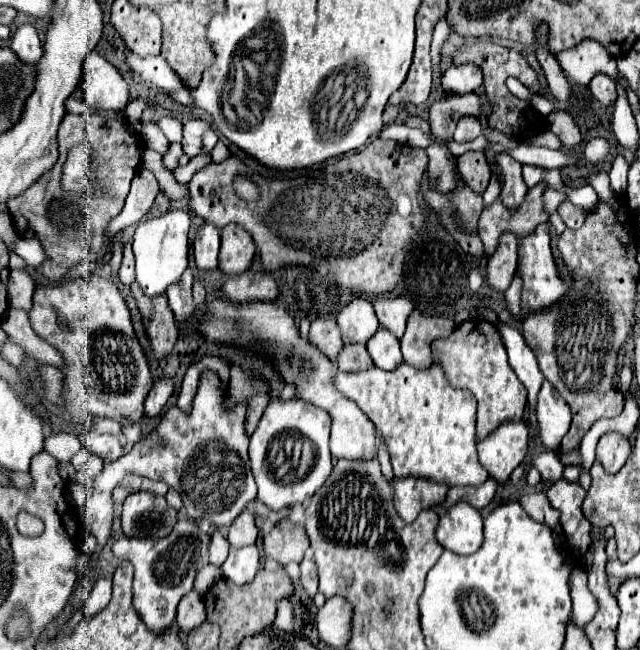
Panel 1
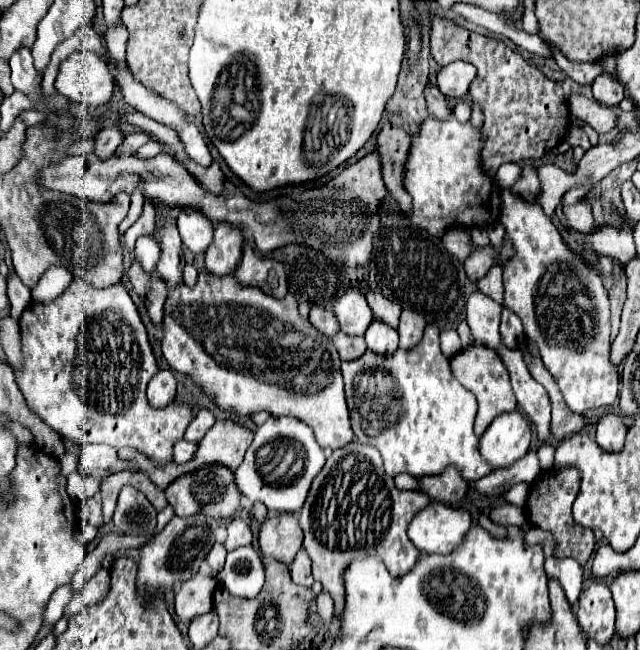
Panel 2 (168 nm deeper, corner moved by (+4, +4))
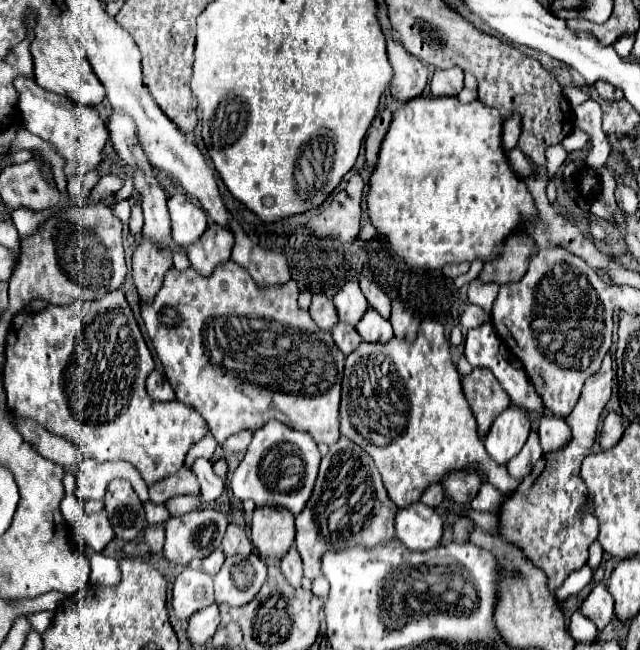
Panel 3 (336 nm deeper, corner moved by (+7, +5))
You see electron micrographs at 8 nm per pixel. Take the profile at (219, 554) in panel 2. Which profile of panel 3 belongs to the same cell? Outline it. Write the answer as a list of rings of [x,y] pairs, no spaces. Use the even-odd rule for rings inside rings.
[[[216,549],[212,551],[208,557],[202,559],[202,569],[208,573],[208,575],[216,575],[220,569],[222,569],[222,563],[224,563],[224,553],[222,549]]]

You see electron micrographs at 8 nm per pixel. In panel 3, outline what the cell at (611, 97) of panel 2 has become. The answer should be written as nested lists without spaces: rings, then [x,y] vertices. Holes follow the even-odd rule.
[[[606,81],[594,83],[594,89],[598,91],[598,95],[600,95],[602,99],[608,99],[608,101],[620,101],[620,99],[624,99],[622,91],[618,91],[614,85],[610,85],[610,83],[606,83]]]

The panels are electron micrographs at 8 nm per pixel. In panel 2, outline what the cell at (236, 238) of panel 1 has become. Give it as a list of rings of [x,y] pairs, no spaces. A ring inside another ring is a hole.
[[[217,224],[213,244],[205,252],[205,268],[215,276],[233,274],[241,262],[243,232],[231,224]]]

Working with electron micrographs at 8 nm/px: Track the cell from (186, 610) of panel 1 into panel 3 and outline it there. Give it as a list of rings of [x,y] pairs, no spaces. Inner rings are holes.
[[[182,569],[172,589],[172,609],[180,621],[188,621],[196,611],[214,603],[212,577],[200,569]]]

